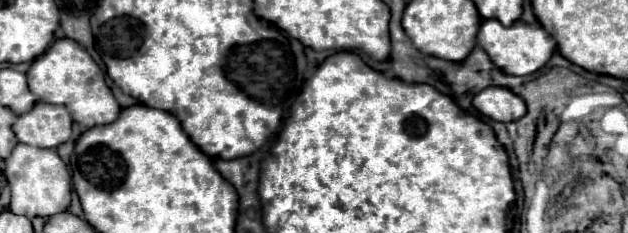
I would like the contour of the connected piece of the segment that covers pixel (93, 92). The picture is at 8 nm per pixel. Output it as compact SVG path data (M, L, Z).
M57 39L41 57L31 63L27 71L29 89L41 101L53 105L65 105L75 123L83 127L109 125L119 117L119 103L115 101L111 89L105 83L105 75L99 65L91 59L91 55L73 39Z

